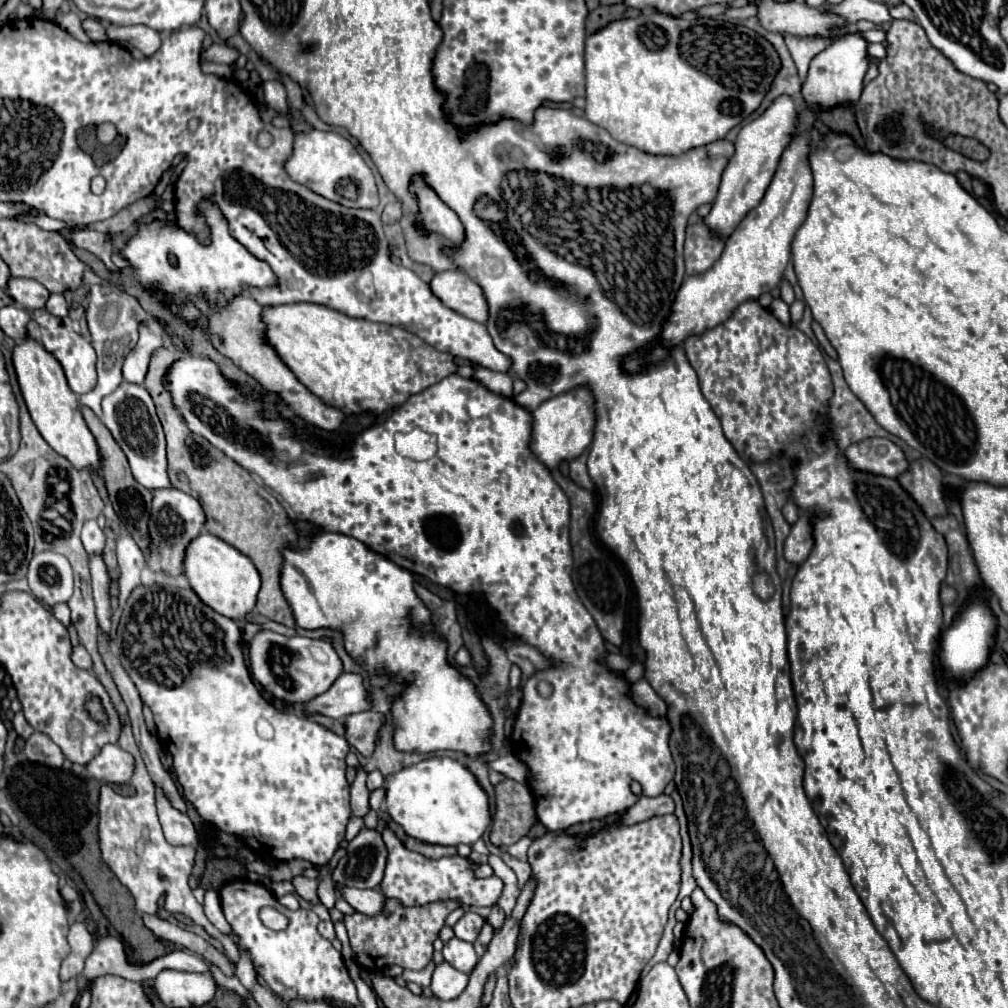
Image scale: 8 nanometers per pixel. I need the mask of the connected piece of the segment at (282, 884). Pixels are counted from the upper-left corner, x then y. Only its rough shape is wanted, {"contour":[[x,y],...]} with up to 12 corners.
{"contour":[[291,881],[271,883],[269,891],[275,897],[283,897],[287,893],[295,893]]}

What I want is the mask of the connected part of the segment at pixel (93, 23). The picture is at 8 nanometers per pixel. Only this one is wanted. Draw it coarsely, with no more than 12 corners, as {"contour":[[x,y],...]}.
{"contour":[[85,19],[83,29],[91,41],[107,39],[103,23]]}

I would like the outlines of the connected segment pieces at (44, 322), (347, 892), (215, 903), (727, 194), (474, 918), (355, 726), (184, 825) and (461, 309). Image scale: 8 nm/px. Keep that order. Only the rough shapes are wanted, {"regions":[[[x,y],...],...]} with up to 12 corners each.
{"regions":[[[33,311],[43,347],[83,395],[97,383],[95,349],[71,317]],[[343,887],[339,895],[359,913],[377,915],[383,895],[377,889]],[[219,891],[205,893],[205,907],[209,919],[219,931],[229,935],[229,923],[223,917]],[[781,95],[735,141],[703,223],[729,237],[763,199],[797,127]],[[467,913],[455,923],[455,937],[473,943],[483,917]],[[363,711],[345,719],[349,745],[363,757],[377,747],[385,713]],[[157,789],[157,811],[169,843],[199,845],[191,819]],[[461,271],[433,275],[433,293],[453,311],[487,323],[483,289]]]}

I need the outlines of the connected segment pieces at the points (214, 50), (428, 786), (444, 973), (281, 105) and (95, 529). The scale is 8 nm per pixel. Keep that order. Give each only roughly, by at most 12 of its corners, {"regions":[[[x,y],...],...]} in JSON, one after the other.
{"regions":[[[213,43],[201,57],[213,63],[233,65],[239,51],[227,43]],[[431,757],[387,779],[387,811],[433,845],[491,823],[467,767]],[[447,961],[433,971],[431,991],[439,999],[455,999],[469,977]],[[265,81],[263,95],[269,107],[287,111],[281,81]],[[97,521],[83,525],[81,541],[89,555],[103,557],[105,533]]]}

